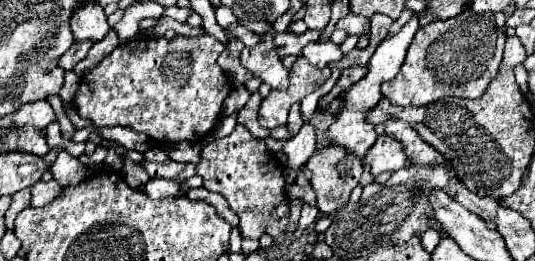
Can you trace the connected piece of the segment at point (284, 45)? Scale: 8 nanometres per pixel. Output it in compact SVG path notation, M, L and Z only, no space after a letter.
M305 31L303 35L295 35L295 33L275 33L275 53L279 55L279 59L287 57L287 55L301 55L303 45L317 41L319 33L317 31Z

